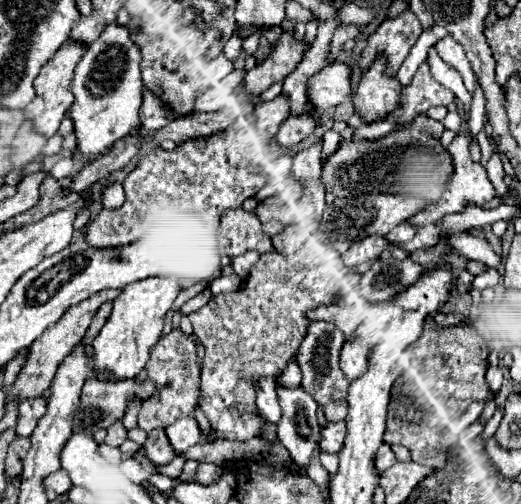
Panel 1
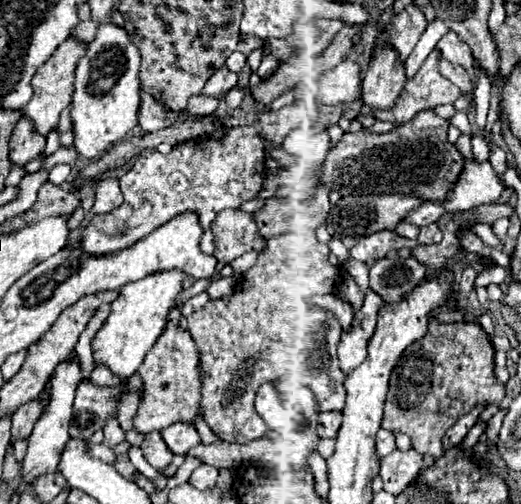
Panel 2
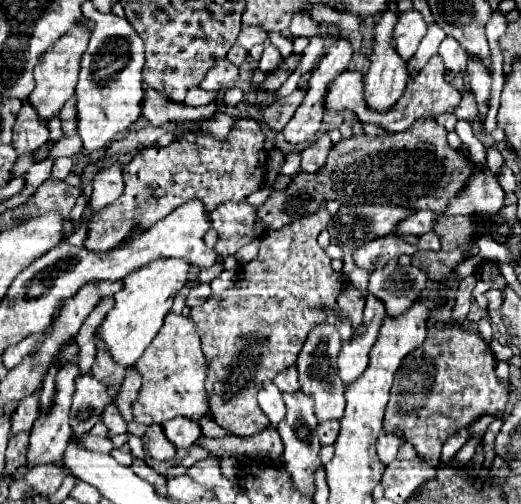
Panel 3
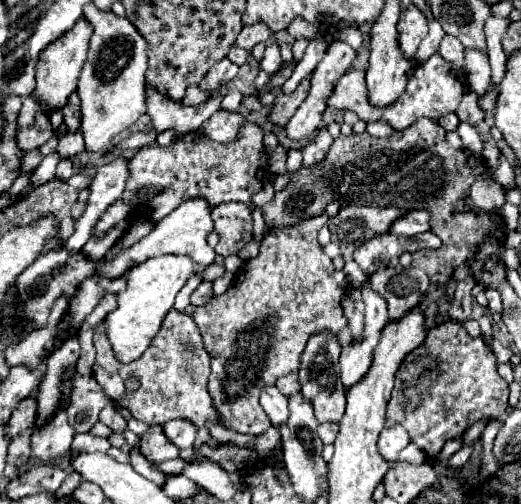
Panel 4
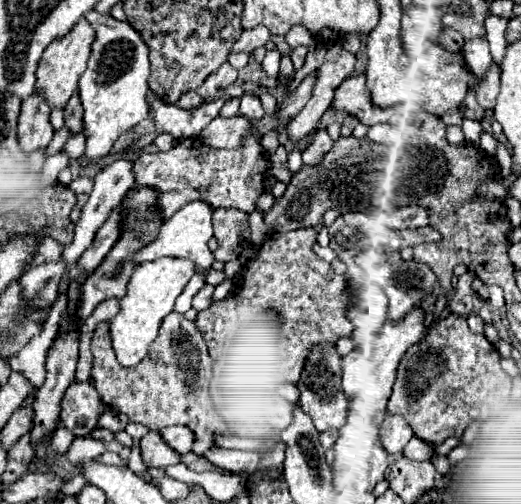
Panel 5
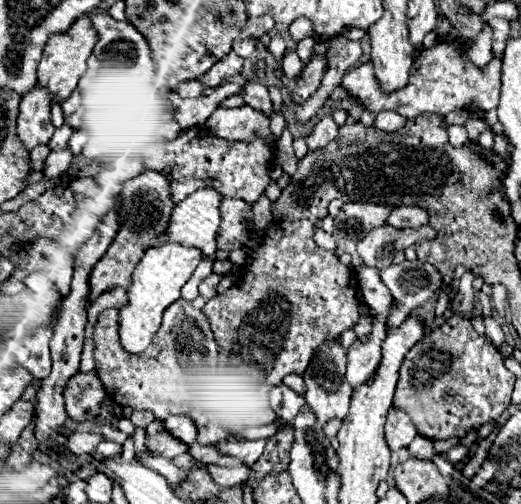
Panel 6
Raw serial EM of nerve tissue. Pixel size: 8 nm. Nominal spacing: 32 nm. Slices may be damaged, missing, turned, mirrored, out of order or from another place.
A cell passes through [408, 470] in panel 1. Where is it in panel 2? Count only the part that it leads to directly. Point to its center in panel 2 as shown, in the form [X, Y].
[400, 469]

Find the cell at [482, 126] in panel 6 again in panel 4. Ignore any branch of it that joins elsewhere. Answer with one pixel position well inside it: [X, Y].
[471, 137]

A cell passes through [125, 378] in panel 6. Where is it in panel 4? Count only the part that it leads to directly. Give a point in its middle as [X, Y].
[174, 374]

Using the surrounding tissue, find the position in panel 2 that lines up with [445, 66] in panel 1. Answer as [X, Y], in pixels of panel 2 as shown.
[450, 63]

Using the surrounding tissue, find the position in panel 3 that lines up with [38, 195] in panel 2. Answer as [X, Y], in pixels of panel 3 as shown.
[39, 187]

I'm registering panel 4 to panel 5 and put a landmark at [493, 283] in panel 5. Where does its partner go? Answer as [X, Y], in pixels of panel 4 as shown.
[492, 288]

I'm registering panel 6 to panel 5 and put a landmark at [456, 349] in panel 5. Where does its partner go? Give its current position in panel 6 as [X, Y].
[458, 349]

